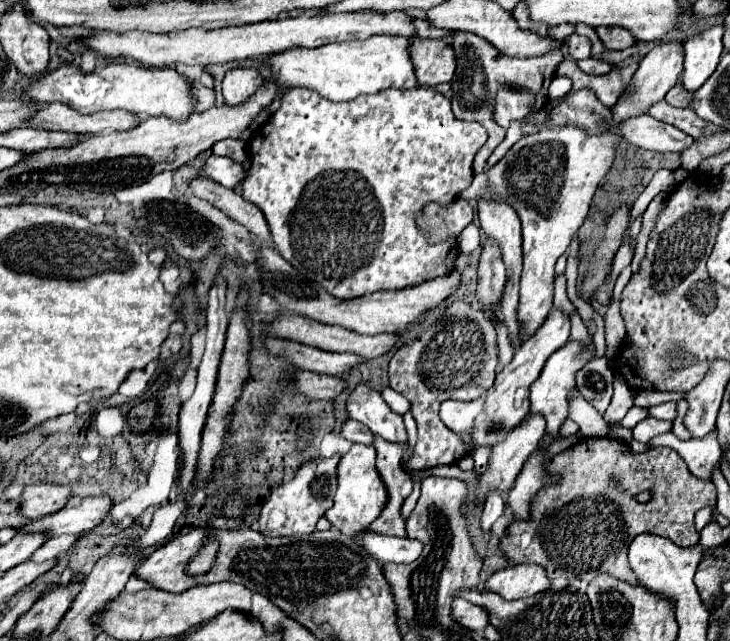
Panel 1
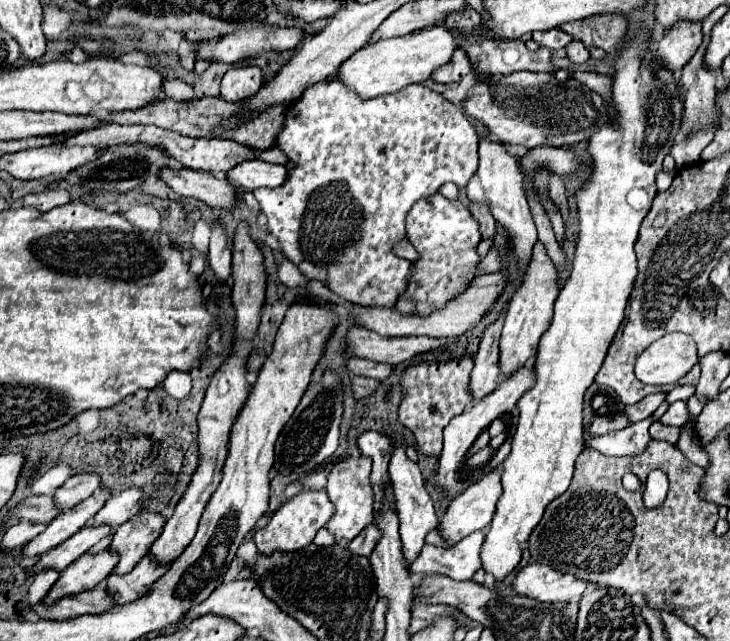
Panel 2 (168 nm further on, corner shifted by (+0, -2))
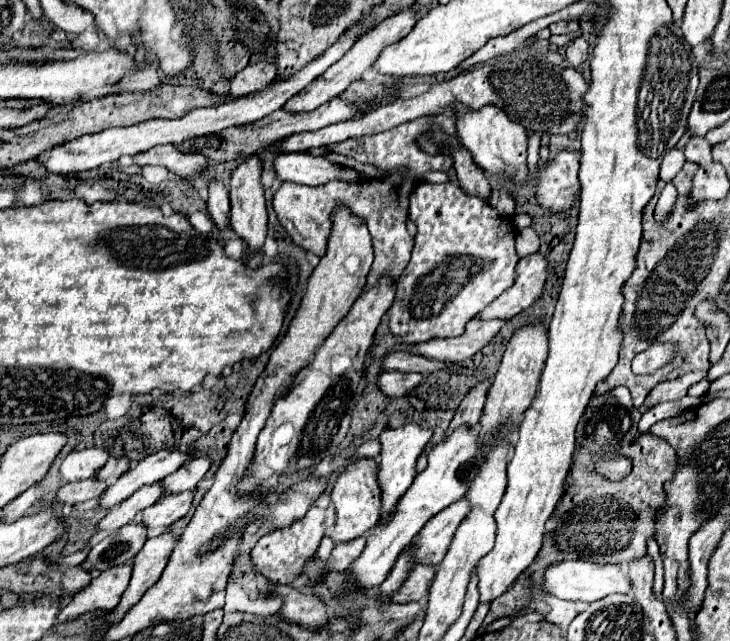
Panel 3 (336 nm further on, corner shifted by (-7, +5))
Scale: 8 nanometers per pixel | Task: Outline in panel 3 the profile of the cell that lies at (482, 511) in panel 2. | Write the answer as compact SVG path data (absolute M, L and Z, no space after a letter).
M460 498L452 502L448 508L444 508L444 512L438 512L432 520L428 520L420 536L416 536L418 546L416 564L432 564L432 566L440 564L452 544L454 532L458 530L458 526L462 524L462 520L468 516L470 510L472 510L470 500Z

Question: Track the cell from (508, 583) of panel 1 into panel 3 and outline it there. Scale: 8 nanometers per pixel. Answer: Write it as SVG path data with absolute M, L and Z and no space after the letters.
M564 560L558 564L550 564L544 570L544 584L542 590L546 594L552 594L556 598L562 600L582 600L582 602L596 602L608 594L614 592L622 592L626 594L630 590L630 582L626 578L626 574L622 572L622 568L616 566L600 566L594 562L586 562L586 560Z

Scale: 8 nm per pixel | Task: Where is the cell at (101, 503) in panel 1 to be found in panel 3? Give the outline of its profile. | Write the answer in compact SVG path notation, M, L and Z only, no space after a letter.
M194 458L184 466L180 466L176 472L172 472L170 476L158 480L158 484L164 490L164 496L194 490L196 484L202 480L202 476L208 472L208 468L210 468L208 458Z

